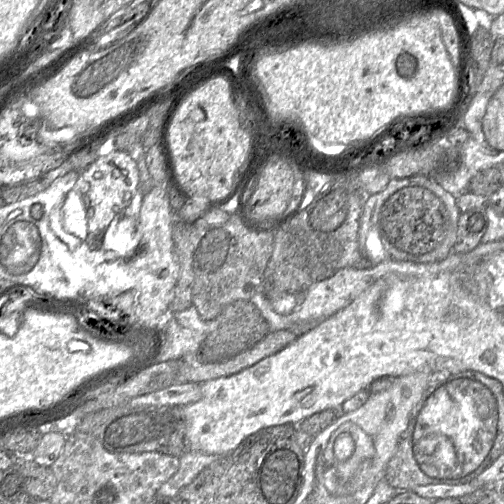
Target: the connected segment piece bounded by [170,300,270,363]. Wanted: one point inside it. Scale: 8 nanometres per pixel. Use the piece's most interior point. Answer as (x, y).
(240, 325)

